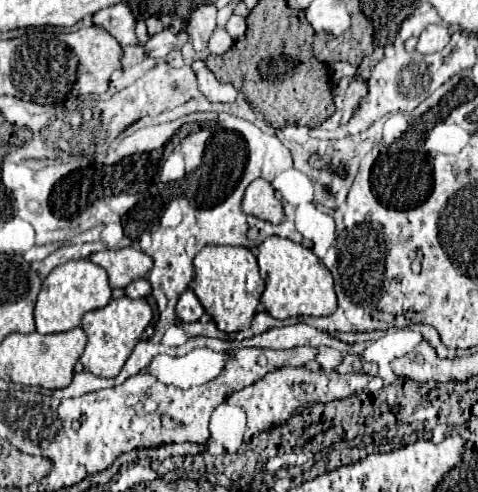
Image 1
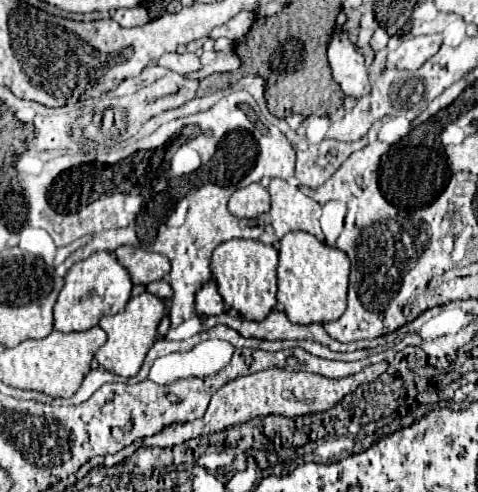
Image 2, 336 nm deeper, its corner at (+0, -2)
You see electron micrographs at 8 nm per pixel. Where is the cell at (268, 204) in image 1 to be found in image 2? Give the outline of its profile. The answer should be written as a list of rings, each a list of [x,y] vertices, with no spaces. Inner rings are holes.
[[[249,184],[245,188],[239,188],[229,198],[229,212],[237,218],[255,218],[263,212],[267,212],[271,206],[269,192],[261,184]]]

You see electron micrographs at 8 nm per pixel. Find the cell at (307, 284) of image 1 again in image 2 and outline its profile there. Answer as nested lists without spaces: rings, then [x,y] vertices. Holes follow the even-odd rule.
[[[289,232],[283,236],[277,266],[277,300],[287,318],[295,324],[327,324],[341,318],[347,308],[349,266],[351,264],[343,250],[327,246],[309,232]]]

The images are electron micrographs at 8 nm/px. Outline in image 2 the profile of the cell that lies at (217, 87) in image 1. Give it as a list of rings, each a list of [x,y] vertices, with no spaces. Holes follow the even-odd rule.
[[[185,52],[185,54],[163,54],[159,58],[159,64],[173,70],[173,72],[179,72],[179,74],[191,74],[195,70],[201,68],[201,62],[199,58],[193,54],[193,52]]]

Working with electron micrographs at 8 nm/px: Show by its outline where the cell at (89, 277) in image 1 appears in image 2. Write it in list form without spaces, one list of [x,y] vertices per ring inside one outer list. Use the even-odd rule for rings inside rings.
[[[95,252],[87,260],[73,264],[65,276],[65,286],[59,292],[55,302],[55,330],[59,332],[79,332],[89,330],[99,324],[99,320],[107,314],[117,314],[125,310],[125,304],[131,298],[131,276],[127,268],[119,264],[119,260],[111,252]]]

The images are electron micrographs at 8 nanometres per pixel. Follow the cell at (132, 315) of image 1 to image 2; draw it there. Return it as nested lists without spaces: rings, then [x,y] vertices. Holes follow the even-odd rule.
[[[143,292],[137,298],[131,298],[123,312],[119,312],[115,316],[103,316],[99,326],[107,332],[109,340],[105,342],[103,348],[99,348],[99,352],[95,354],[95,360],[105,370],[109,370],[109,372],[113,372],[117,376],[125,376],[125,378],[135,376],[141,370],[149,348],[155,344],[157,326],[159,326],[163,316],[165,316],[163,300],[159,300],[157,296],[151,296],[149,292]]]

